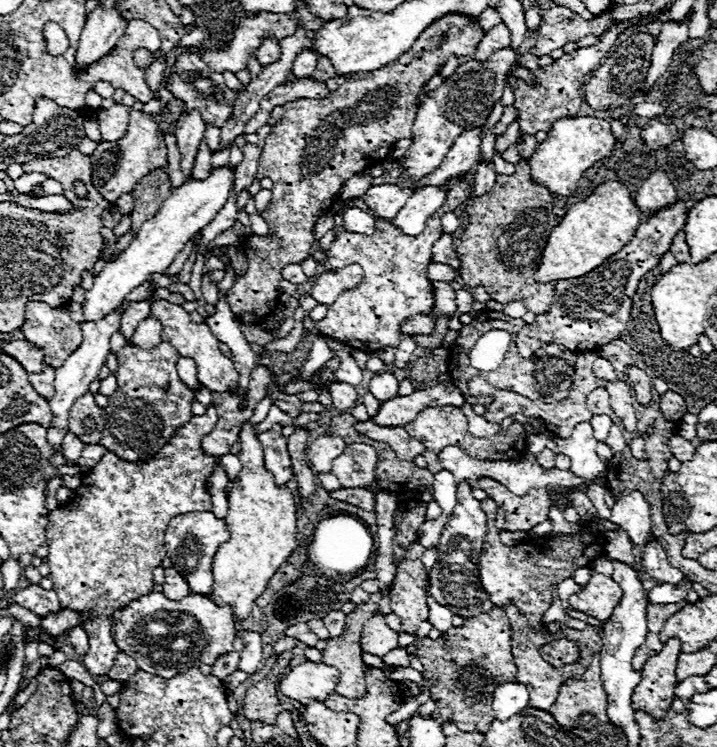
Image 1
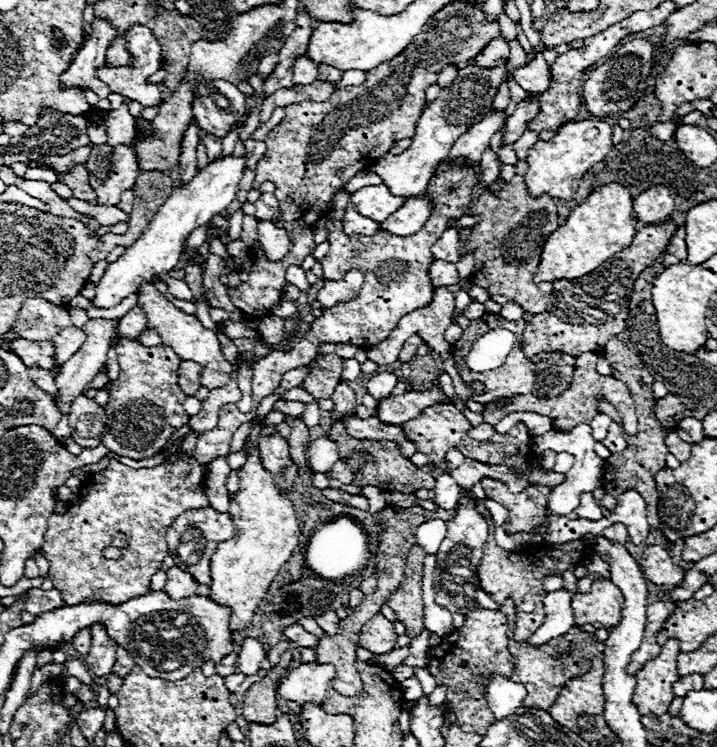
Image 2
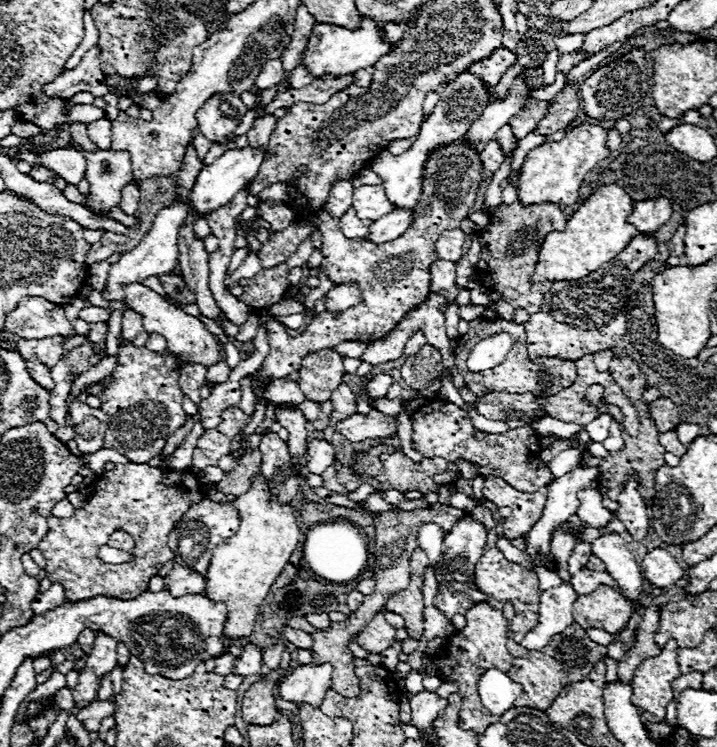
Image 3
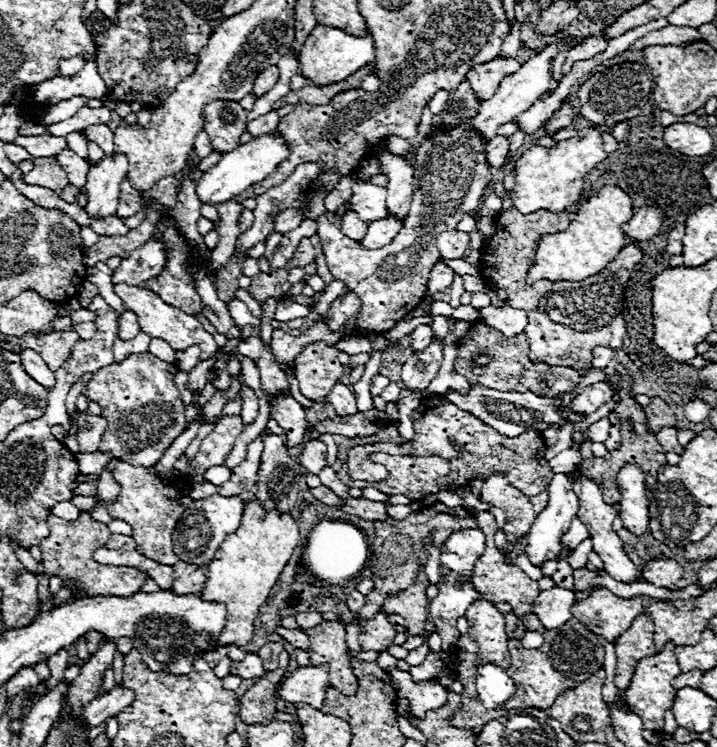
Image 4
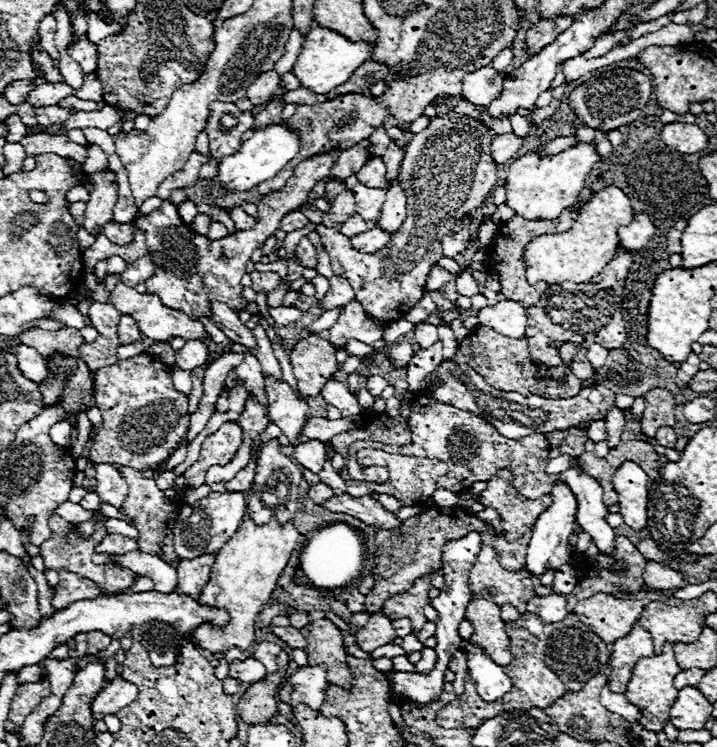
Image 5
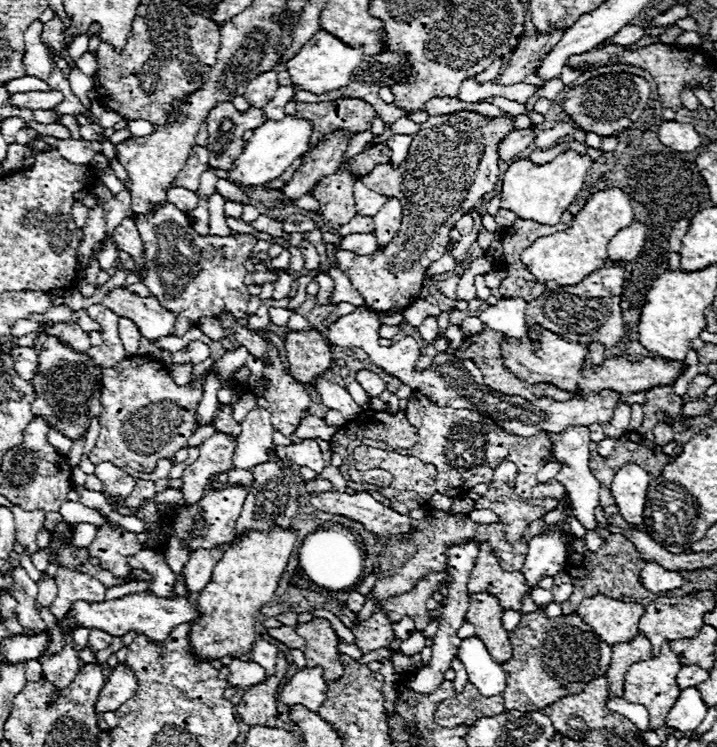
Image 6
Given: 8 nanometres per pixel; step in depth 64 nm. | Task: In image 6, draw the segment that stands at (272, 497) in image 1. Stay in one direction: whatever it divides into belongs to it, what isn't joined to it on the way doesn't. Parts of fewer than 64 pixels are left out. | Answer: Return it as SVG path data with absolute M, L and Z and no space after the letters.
M274 528L270 534L252 530L240 544L232 544L230 550L224 552L220 564L216 564L212 572L212 580L196 598L200 616L188 632L188 642L198 662L220 660L222 656L240 658L252 650L256 642L256 614L274 598L280 576L294 550L294 542L296 534L292 530Z

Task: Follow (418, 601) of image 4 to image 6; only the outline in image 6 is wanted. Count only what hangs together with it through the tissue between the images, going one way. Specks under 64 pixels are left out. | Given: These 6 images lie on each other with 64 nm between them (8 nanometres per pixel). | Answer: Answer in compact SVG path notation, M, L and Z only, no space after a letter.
M434 572L434 573L430 573L429 575L435 575L435 577L438 579L437 583L434 582L433 579L429 579L429 577L423 578L422 580L420 580L420 582L418 582L418 586L416 586L416 588L414 588L414 590L416 590L416 592L408 592L408 594L398 594L398 596L390 596L390 598L386 598L386 600L382 600L382 602L380 602L380 608L384 608L384 614L386 614L386 616L388 616L388 620L392 620L392 624L396 624L396 622L400 622L400 620L402 620L402 618L404 618L404 616L410 616L410 618L412 618L412 620L414 620L414 622L416 622L416 628L418 628L418 630L420 630L420 632L422 632L422 630L424 630L424 628L426 628L426 626L428 626L428 624L430 624L430 622L432 622L432 618L430 618L430 612L428 612L428 608L426 608L426 602L428 602L428 600L430 600L430 598L432 598L432 594L434 594L434 592L438 591L437 584L438 584L439 581L444 582L444 583L447 582L447 574L446 574L446 572Z

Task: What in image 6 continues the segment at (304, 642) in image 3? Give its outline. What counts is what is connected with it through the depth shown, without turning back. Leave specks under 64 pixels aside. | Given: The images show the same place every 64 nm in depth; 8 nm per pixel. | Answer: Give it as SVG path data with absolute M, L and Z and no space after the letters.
M280 626L280 628L268 628L268 634L272 638L276 638L278 642L286 644L288 648L302 648L304 640L296 634L296 630L292 626Z

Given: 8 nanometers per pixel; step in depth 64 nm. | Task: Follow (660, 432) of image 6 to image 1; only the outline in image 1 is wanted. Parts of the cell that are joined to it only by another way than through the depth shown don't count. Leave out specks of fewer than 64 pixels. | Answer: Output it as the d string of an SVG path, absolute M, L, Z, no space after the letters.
M672 436L672 438L668 438L668 446L670 446L672 456L678 458L680 462L690 460L690 456L694 454L694 448L696 448L694 442L688 442L688 440L680 438L680 436Z

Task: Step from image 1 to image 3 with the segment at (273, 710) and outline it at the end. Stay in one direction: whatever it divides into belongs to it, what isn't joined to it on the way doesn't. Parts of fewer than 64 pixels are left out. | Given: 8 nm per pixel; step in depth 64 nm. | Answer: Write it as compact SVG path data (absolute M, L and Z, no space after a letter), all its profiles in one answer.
M282 652L282 662L276 670L268 672L266 676L262 676L260 682L252 684L242 698L242 714L244 714L244 722L248 724L258 724L258 726L268 726L276 720L278 708L274 702L274 690L278 688L280 678L286 674L286 668L290 664L290 654Z

